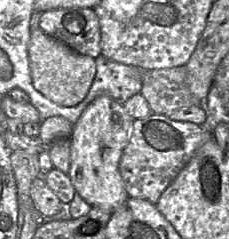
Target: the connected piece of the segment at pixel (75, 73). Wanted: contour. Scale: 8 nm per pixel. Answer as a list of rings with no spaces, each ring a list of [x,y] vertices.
[[[41,29],[31,32],[28,55],[33,86],[47,99],[63,107],[74,107],[85,99],[97,73],[94,58],[75,52]]]

